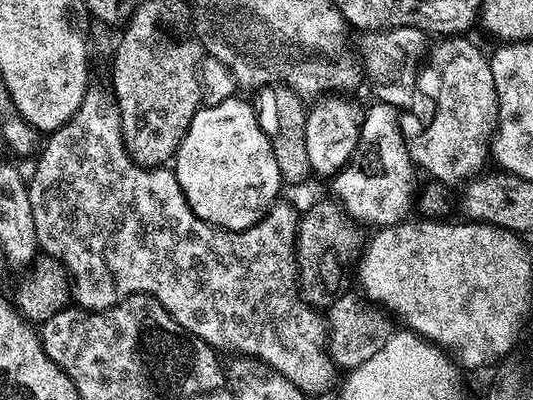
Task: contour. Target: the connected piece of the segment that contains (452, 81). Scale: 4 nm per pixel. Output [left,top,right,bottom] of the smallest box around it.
[400,35,499,187]

